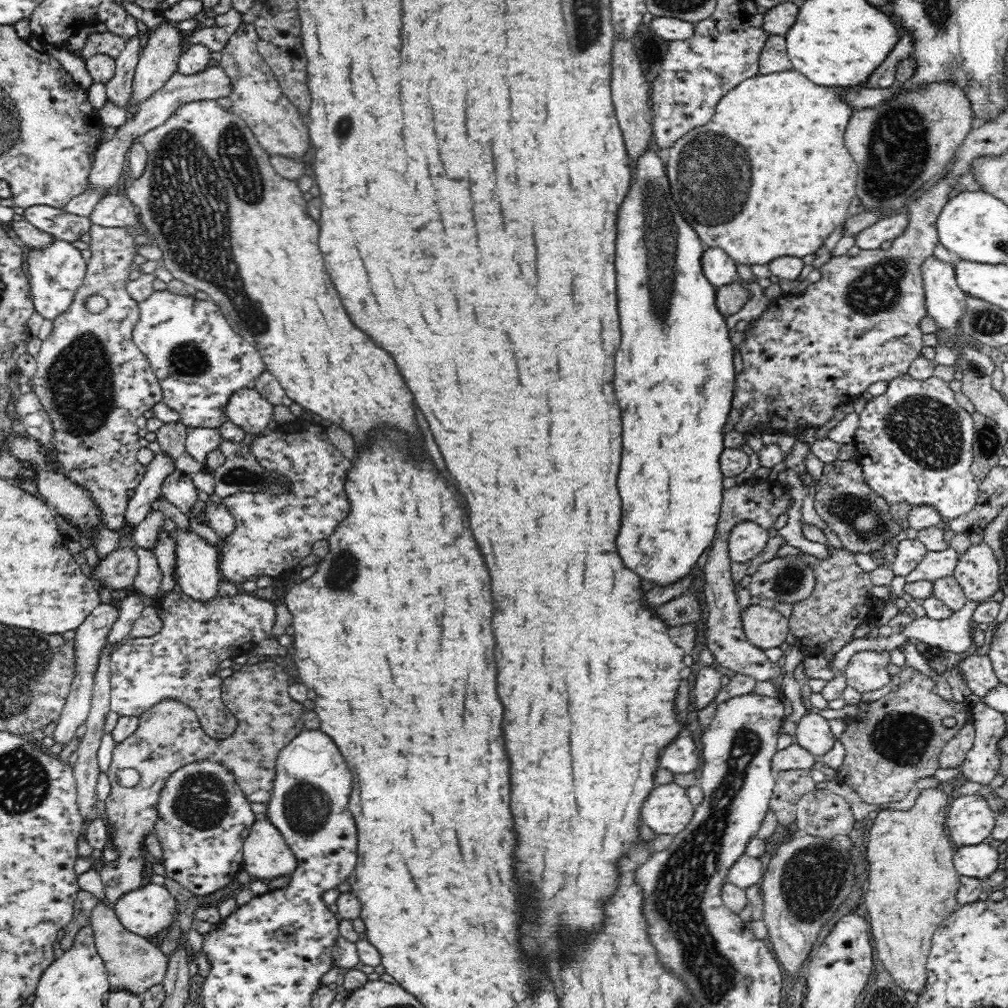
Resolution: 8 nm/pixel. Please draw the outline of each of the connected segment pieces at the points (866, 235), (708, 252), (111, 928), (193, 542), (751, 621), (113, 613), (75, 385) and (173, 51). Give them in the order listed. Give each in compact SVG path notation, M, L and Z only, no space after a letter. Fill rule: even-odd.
M900 210L861 230L855 236L854 244L864 250L880 249L886 240L892 242L900 234L904 234L906 228L908 228L908 213Z
M705 248L702 254L702 271L716 288L738 282L737 263L721 248Z
M98 900L96 908L92 910L90 926L94 931L98 954L102 957L108 973L110 990L124 989L141 995L151 986L163 982L169 964L169 953L162 952L148 938L128 931L120 923L114 910L101 900Z
M176 528L175 539L177 542L176 553L176 573L175 581L180 586L182 593L194 599L194 601L210 602L219 596L220 584L223 580L220 572L220 544L211 546L207 544L198 534L190 528L190 532Z
M764 602L742 609L741 619L747 639L761 649L779 647L790 632L788 619Z
M100 603L85 619L82 624L75 630L76 635L73 638L76 649L76 668L74 680L69 690L64 708L62 709L60 718L56 721L53 739L57 743L66 746L74 736L76 736L76 728L85 724L92 704L92 692L94 690L94 676L99 668L99 661L106 646L107 636L114 622L118 620L120 611L113 603Z
M91 223L91 228L89 230L91 240L89 242L89 249L91 250L92 255L87 261L86 274L82 283L82 286L76 291L74 300L72 304L68 307L68 310L64 314L53 320L53 329L50 335L42 341L40 350L35 356L37 362L37 370L33 375L30 382L33 385L33 391L38 395L40 402L44 405L48 417L50 417L51 423L53 424L53 435L54 435L54 449L57 451L56 458L61 466L61 470L74 481L80 487L88 490L88 493L92 493L92 499L94 503L98 505L100 509L100 516L102 518L102 523L104 527L112 531L118 531L124 526L125 516L124 512L129 502L129 497L126 495L128 490L135 489L142 480L144 473L146 472L146 467L140 462L136 454L140 450L140 437L138 437L138 427L136 426L136 418L142 416L146 410L151 410L151 408L157 403L163 400L163 392L158 380L158 377L154 374L152 367L149 366L147 358L144 356L144 353L134 344L133 341L133 330L135 324L140 318L140 310L138 303L130 298L128 294L126 285L130 278L130 265L132 264L132 259L137 254L137 244L134 243L134 235L127 227L104 227ZM93 294L100 294L104 296L108 301L108 306L106 309L99 314L92 314L88 312L87 308L84 306L86 299Z
M162 22L160 26L151 30L149 36L148 43L141 52L131 86L132 92L128 109L130 115L133 111L138 110L140 104L144 104L144 100L148 100L157 90L160 90L178 71L178 61L180 61L185 48L186 34L182 33L173 22Z

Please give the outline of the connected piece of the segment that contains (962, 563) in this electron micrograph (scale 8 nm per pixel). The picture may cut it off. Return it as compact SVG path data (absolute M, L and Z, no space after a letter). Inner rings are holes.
M985 541L960 553L953 575L966 599L979 604L1000 590L998 559Z

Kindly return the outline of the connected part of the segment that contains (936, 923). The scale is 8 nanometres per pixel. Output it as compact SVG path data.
M942 788L924 789L909 810L882 809L869 824L865 857L869 884L864 900L875 949L896 985L904 992L909 990L917 996L927 981L926 965L934 932L958 906L959 874L953 863L956 848L950 847L950 837L945 828L948 800L950 797Z

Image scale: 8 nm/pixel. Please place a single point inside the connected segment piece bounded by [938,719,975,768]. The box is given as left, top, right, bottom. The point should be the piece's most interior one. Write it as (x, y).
(954, 752)

